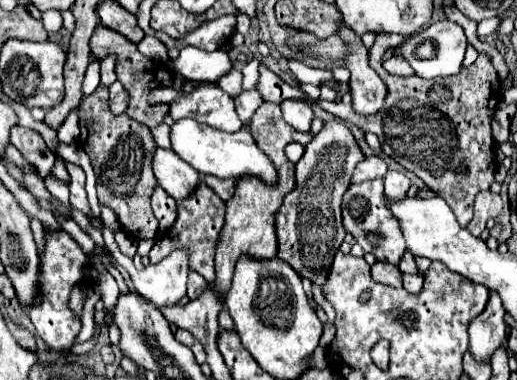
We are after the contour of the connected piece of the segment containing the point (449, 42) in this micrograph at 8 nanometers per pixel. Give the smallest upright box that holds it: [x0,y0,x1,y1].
[392,21,466,79]

